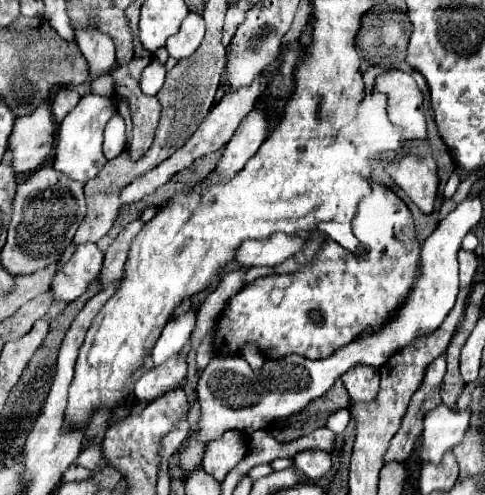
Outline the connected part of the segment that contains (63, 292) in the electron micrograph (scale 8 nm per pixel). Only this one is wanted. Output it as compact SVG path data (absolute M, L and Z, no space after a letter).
M94 243L78 245L68 263L56 269L56 275L52 279L54 301L72 303L74 299L78 299L88 289L88 285L98 277L102 261L104 255Z

